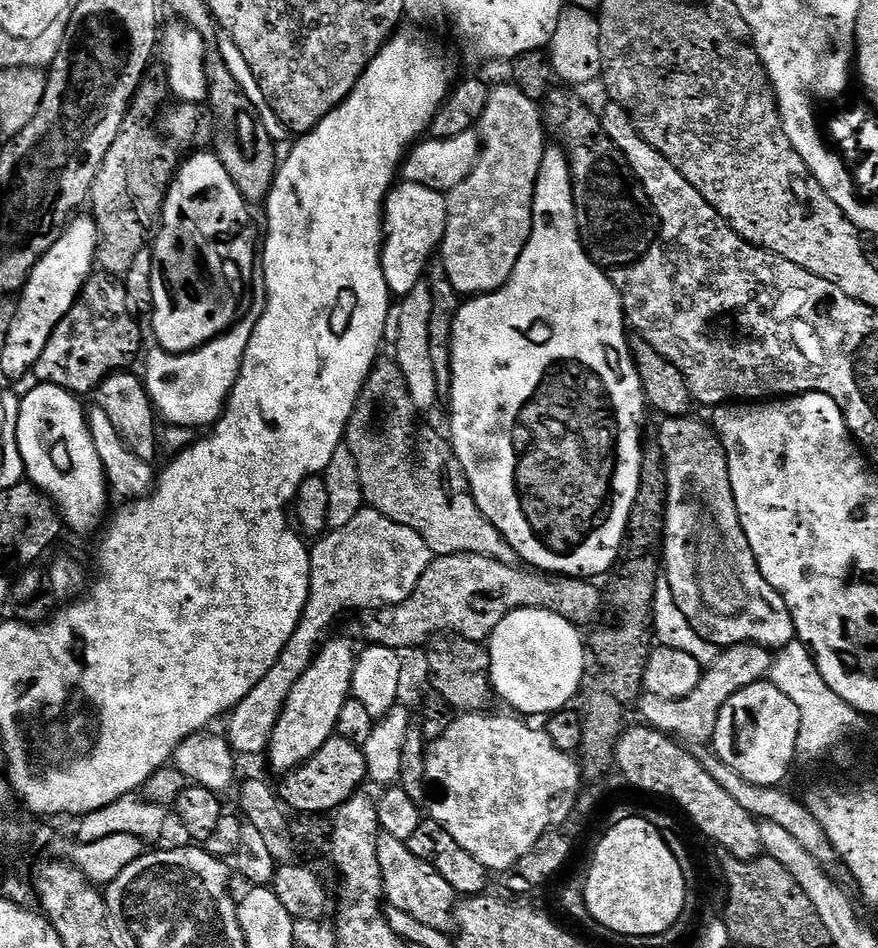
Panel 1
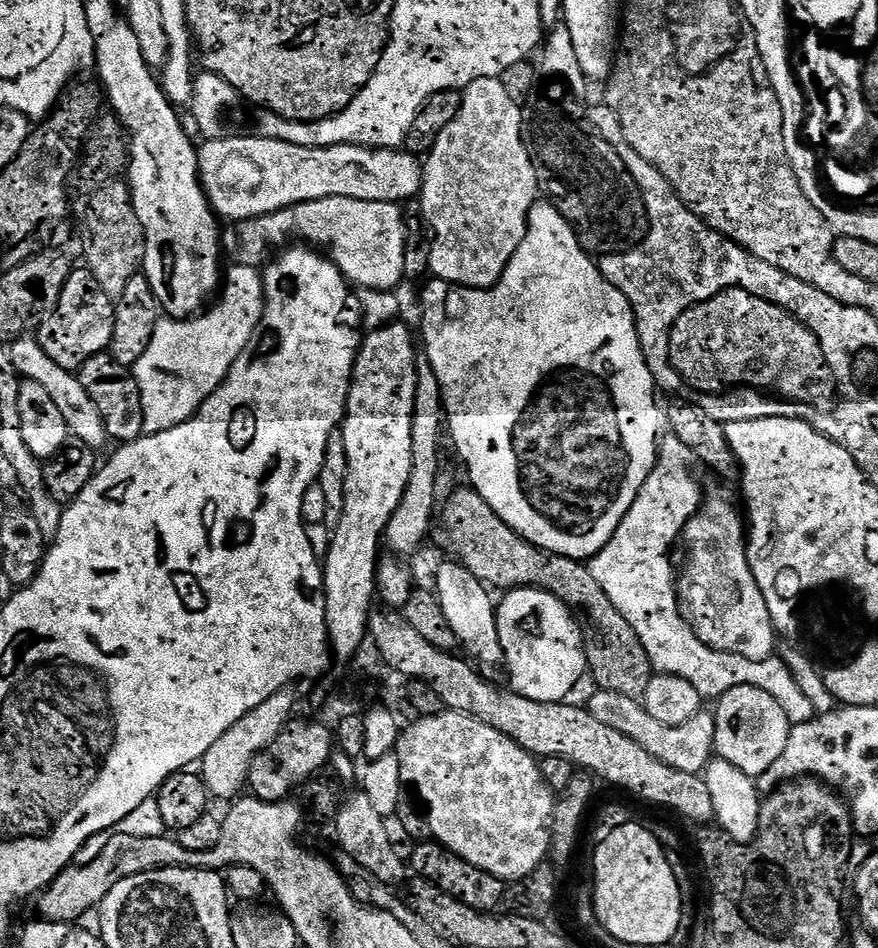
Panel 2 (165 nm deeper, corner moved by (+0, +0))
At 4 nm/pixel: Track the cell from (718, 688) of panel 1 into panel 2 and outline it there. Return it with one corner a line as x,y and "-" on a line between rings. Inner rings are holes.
601,688
593,691
593,696
586,701
586,707
598,722
606,722
606,726
614,726
622,734
634,738
650,754
654,754
662,762
674,766
674,770
703,773
713,759
716,746
716,717
711,711
702,710
690,722
682,726
666,726
644,709
643,703
628,700
626,694
618,694
614,690

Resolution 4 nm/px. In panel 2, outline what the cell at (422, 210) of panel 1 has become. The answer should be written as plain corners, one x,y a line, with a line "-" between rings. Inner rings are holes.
322,198
271,212
269,216
239,221
235,228
235,259
254,269
259,269
269,259
268,244
280,250
291,241
288,240
291,236
301,236
305,245
320,250
328,247
327,255
340,268
349,285
360,284
361,289
391,292
399,289
400,280
405,279
408,231
404,225
404,208
400,204
362,202
358,198

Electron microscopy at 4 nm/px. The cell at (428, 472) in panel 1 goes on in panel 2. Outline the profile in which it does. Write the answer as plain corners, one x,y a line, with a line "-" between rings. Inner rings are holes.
471,486
458,489
445,504
443,501
442,512
443,508
444,525
440,528
440,540
444,543
449,557
455,558
463,564
466,570
470,570
470,574
474,574
474,578
478,578
489,589
541,588
543,592
554,594
554,598
562,601
585,625
588,623
592,627
589,632
588,629
586,632
584,659
587,671
596,679
595,687
614,690
618,694
626,694
626,698
633,702
644,697
646,688
650,686
654,675
650,658
646,654
638,634
634,634
634,626
630,626
630,622
626,622
626,618
622,618
622,614
618,614
618,606
614,606
614,602
610,602
610,598
606,598
606,590
602,590
602,586
598,586
598,581
594,579
594,574
590,574
587,563
536,548
529,540
518,535
513,528
506,526
506,522
502,522
502,518
498,518
498,514
494,514
494,510
486,502
486,498
482,498

